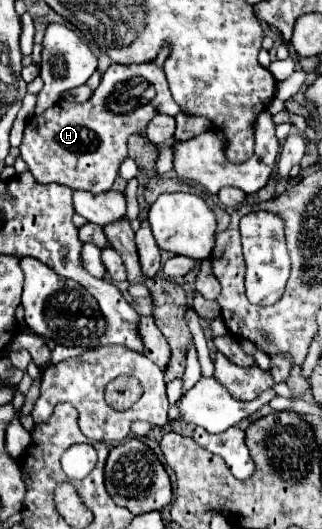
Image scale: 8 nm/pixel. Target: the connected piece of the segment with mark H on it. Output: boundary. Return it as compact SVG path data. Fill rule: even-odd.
M162 60L136 66L112 64L88 102L72 104L60 100L44 110L38 116L38 122L28 122L20 154L34 180L40 184L56 182L72 190L102 194L112 188L118 168L128 156L128 136L136 132L144 134L148 122L156 114L176 116L178 112L180 106L170 96L168 82L162 72ZM146 90L148 94L144 94Z

